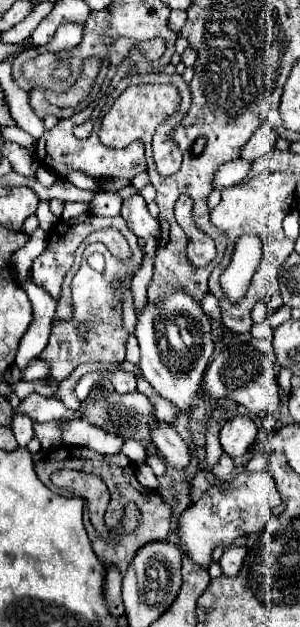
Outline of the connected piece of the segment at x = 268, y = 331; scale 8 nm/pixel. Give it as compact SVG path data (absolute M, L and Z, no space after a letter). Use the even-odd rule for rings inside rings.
M268 311L268 317L266 317L260 325L254 325L254 327L250 329L250 335L252 335L254 339L266 339L266 341L272 343L274 329L272 329L272 325L270 325L270 311Z

